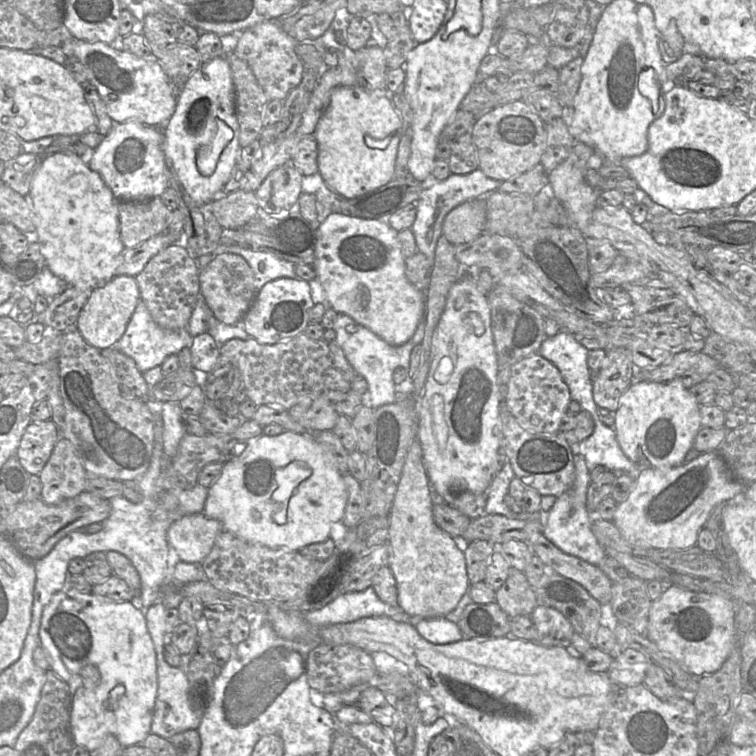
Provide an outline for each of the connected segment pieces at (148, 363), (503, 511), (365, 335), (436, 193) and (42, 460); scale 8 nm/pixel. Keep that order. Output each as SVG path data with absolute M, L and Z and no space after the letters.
M140 300L123 336L111 347L132 358L143 374L152 368L160 367L167 356L178 355L182 349L190 348L192 341L193 337L186 329L165 330L159 327L144 302Z
M506 460L502 468L494 476L487 489L487 503L485 515L502 515L516 520L539 520L546 526L547 512L539 511L535 513L516 514L505 504L504 498L508 494L509 485L515 478L511 464Z
M425 313L413 337L404 345L397 347L389 345L369 329L345 314L338 314L334 331L336 334L335 343L343 350L346 359L357 375L364 377L368 383L370 406L377 408L394 403L395 383L393 381L393 373L396 368L409 369L411 352L424 338Z
M478 168L468 174L454 174L452 173L445 180L439 181L433 176L430 176L425 182L422 183L423 190L417 200L417 213L415 221L410 228L416 241L419 252L424 254L431 263L431 269L428 275L415 286L424 295L426 304L426 293L430 284L432 268L434 265L434 255L437 242L443 234L442 225L446 215L458 205L479 197L483 197L498 189L502 181L497 181L486 176L483 171Z
M51 419L31 422L16 451L23 468L31 475L39 476L60 436L58 426Z

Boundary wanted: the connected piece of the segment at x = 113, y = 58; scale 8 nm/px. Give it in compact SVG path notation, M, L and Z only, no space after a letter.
M74 39L74 57L82 64L87 79L96 88L114 124L135 121L157 127L173 115L178 98L159 61L153 57L138 58L103 42L77 39Z

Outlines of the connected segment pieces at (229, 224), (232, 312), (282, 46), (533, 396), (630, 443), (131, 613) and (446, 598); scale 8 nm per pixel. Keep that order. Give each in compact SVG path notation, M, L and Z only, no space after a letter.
M235 190L216 201L211 201L207 210L216 218L222 229L235 230L243 227L259 213L254 192Z
M233 253L220 254L201 270L199 279L201 294L219 322L235 325L243 319L256 295L253 271L243 257Z
M278 21L258 23L237 35L235 54L249 65L268 100L284 101L300 84L303 74L303 64L295 51L297 44L298 43L283 30Z
M538 353L510 367L510 379L504 402L517 423L529 433L558 433L571 400L569 388L558 368Z
M635 380L616 410L614 431L623 453L637 466L672 468L683 464L702 428L700 405L681 382L667 384Z
M66 587L63 590L56 592L52 596L49 603L44 607L41 617L39 637L40 645L47 653L50 669L53 670L53 672L60 679L68 682L73 675L79 674L81 669L89 664L95 665L100 671L100 681L94 689L80 687L73 694L71 733L74 744L87 750L88 752L91 752L101 745L106 735L113 734L118 739L123 748L133 745L140 745L151 733L151 723L158 690L156 651L152 638L147 629L145 616L142 614L142 612L134 607L130 601L116 602L105 596L100 596L93 593L85 593L72 587Z
M416 437L408 450L389 513L388 540L388 566L396 580L398 604L414 619L446 617L457 607L470 589L465 554L454 538L435 523L433 518L434 505L432 487L423 463L420 442Z

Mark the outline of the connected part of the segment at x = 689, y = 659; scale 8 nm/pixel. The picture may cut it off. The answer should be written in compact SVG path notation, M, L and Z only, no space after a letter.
M670 584L650 606L646 637L661 651L670 653L692 675L711 674L720 669L737 643L735 603L716 594L693 592Z

